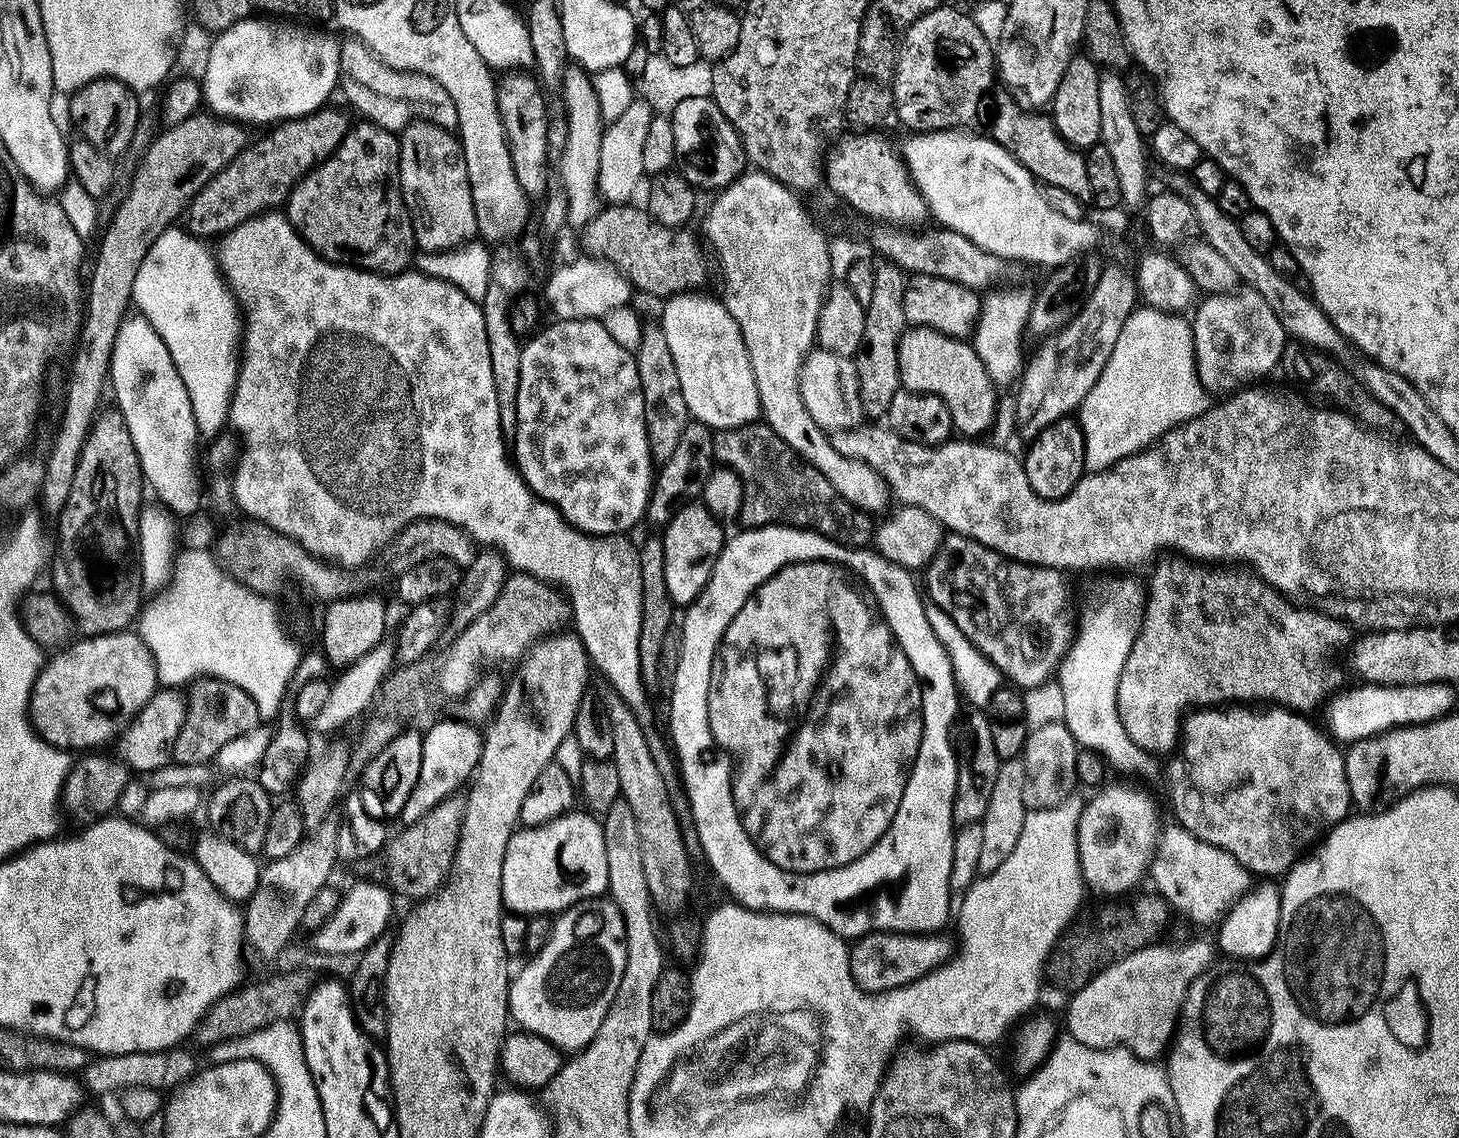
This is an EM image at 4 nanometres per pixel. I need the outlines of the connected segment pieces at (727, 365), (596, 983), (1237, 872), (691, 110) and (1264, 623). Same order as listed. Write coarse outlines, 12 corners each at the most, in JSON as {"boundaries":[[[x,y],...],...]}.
{"boundaries":[[[665,299],[660,325],[689,415],[715,431],[762,414],[721,299]],[[611,898],[555,917],[508,985],[525,1032],[576,1054],[626,970]],[[1169,824],[1150,865],[1177,913],[1215,925],[1254,877]],[[712,97],[670,113],[684,177],[722,190],[744,174],[740,133]],[[1160,564],[1116,709],[1171,753],[1190,706],[1311,713],[1335,615],[1248,570]]]}

